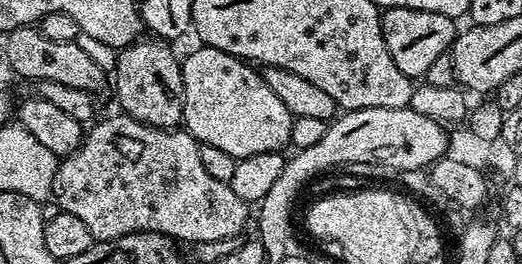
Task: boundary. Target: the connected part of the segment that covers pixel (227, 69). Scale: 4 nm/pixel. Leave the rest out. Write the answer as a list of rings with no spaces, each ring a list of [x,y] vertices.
[[[199,46],[196,52],[191,52],[181,60],[183,66],[183,124],[186,131],[190,132],[200,144],[218,146],[225,150],[225,154],[233,157],[248,156],[249,154],[265,154],[286,149],[291,142],[292,114],[269,90],[269,86],[263,80],[258,71],[254,72],[248,61],[239,59],[238,56],[230,56],[228,52],[222,52],[216,48]]]

